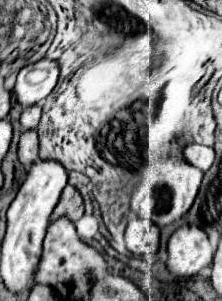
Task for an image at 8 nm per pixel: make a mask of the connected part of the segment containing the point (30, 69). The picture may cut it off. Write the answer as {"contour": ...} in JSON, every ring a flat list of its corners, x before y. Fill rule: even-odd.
{"contour":[[44,57,38,63,28,63,20,69,16,79,16,99,22,107,30,107,34,103,40,103,56,85,60,73,60,65,56,65,52,59]]}

